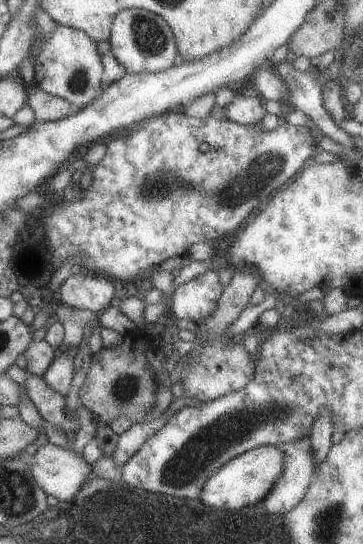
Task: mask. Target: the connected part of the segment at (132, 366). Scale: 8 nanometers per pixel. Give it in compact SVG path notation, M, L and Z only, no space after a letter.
M142 329L122 335L120 345L116 345L114 349L102 347L98 355L90 357L90 367L84 375L84 385L80 385L78 391L78 403L84 405L94 415L94 419L106 425L110 425L118 417L126 417L128 421L132 421L132 425L142 423L146 415L154 409L158 393L156 379L148 365L150 351L160 351L160 347L156 347L152 335Z

